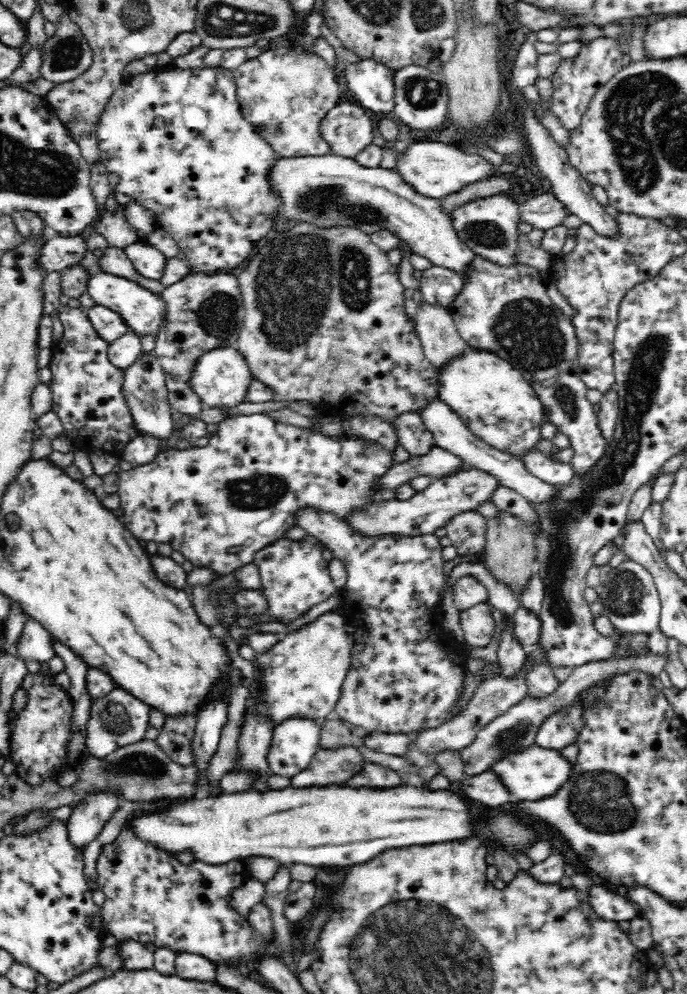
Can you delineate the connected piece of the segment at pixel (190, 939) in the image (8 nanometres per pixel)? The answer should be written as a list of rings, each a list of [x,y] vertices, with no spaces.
[[[131,818],[125,823],[114,842],[104,844],[100,848],[97,860],[99,889],[105,894],[101,905],[103,923],[106,932],[116,937],[118,943],[140,942],[155,944],[158,947],[169,947],[176,953],[193,953],[202,955],[215,965],[231,964],[256,960],[256,952],[261,947],[261,936],[254,931],[252,925],[240,916],[231,905],[235,888],[242,886],[250,878],[242,859],[224,862],[224,864],[208,864],[194,860],[188,865],[178,860],[178,852],[159,848],[155,842],[144,840],[135,833]]]

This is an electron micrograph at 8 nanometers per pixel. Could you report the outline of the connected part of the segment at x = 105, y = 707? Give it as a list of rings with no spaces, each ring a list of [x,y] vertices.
[[[118,686],[112,689],[112,692],[92,699],[86,722],[85,746],[88,754],[101,759],[111,752],[145,739],[145,731],[149,726],[149,712],[150,706]]]

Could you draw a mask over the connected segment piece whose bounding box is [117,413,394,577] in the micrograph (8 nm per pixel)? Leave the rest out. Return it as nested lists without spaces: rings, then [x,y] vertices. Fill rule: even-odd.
[[[267,413],[238,415],[237,417],[224,419],[219,422],[217,431],[211,434],[204,442],[198,442],[182,450],[164,449],[158,453],[154,462],[147,465],[133,466],[127,472],[120,471],[118,473],[119,488],[117,494],[120,496],[123,515],[119,517],[119,520],[143,544],[145,542],[154,542],[156,544],[170,545],[174,550],[182,552],[185,560],[190,560],[194,567],[208,567],[214,573],[220,574],[221,577],[226,577],[247,563],[252,563],[253,556],[258,550],[262,550],[266,545],[271,545],[285,538],[287,530],[295,526],[294,512],[301,510],[301,507],[312,507],[312,509],[328,511],[344,521],[344,518],[352,510],[360,509],[373,500],[370,497],[374,497],[377,494],[375,492],[377,479],[380,479],[393,466],[393,463],[393,456],[380,443],[368,442],[368,440],[363,438],[349,437],[344,434],[340,437],[328,437],[314,428],[307,429],[292,426],[282,421],[275,421]]]

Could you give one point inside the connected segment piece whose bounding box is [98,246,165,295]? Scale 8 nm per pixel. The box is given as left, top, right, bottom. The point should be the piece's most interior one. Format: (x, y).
(111, 259)

